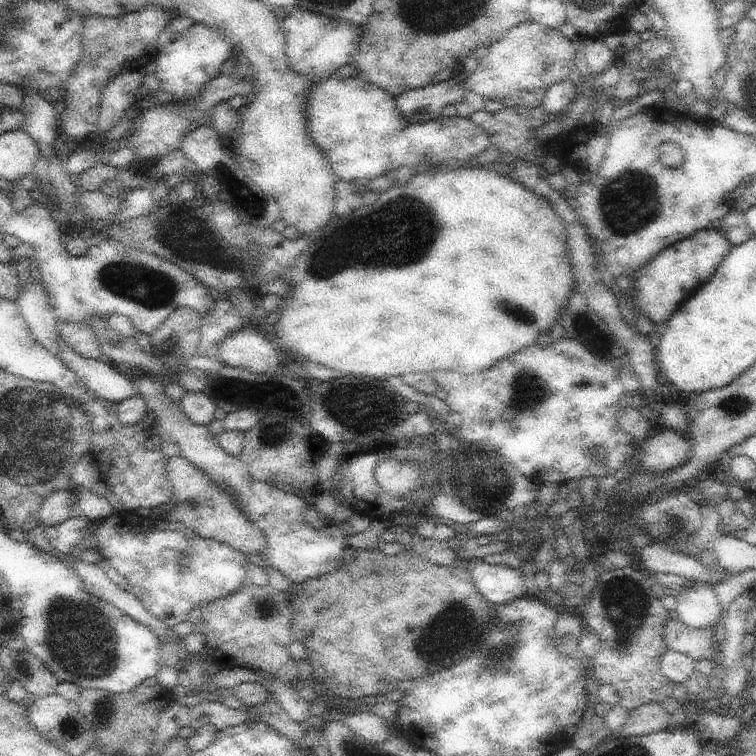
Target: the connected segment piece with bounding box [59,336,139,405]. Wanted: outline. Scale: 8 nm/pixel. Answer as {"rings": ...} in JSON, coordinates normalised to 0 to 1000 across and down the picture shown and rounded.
{"rings":[[[78,444],[78,451],[81,455],[81,474],[82,479],[86,479],[90,487],[94,487],[106,500],[106,503],[114,509],[114,513],[130,526],[138,528],[139,530],[159,534],[163,529],[172,529],[184,521],[183,515],[179,512],[179,508],[175,503],[167,500],[164,495],[159,495],[155,484],[151,484],[147,479],[140,475],[118,475],[106,471],[102,466],[98,466],[93,458],[90,458],[85,451],[81,450]]]}

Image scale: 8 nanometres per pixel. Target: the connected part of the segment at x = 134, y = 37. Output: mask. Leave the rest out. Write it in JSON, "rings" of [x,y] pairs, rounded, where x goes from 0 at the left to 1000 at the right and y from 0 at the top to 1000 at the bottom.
{"rings":[[[206,7],[155,22],[118,19],[110,25],[110,73],[83,116],[86,147],[78,152],[83,173],[103,189],[118,187],[131,155],[140,112],[164,91],[185,93],[208,74],[212,44],[222,37],[235,17]]]}

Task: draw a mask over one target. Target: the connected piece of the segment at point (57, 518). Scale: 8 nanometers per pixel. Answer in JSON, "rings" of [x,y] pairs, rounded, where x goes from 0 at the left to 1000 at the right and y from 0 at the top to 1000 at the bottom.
{"rings":[[[99,644],[78,649],[69,649],[56,665],[52,675],[52,684],[56,696],[73,697],[79,696],[85,689],[98,683],[95,669],[102,665],[103,657]]]}

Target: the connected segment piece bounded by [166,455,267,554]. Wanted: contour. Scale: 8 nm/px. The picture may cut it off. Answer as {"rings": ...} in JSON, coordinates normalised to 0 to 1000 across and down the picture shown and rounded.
{"rings":[[[237,602],[221,608],[220,627],[229,648],[222,685],[242,690],[267,712],[302,718],[319,731],[347,733],[352,729],[351,706],[317,677],[312,664],[291,643],[282,639],[269,622],[259,619],[247,606]]]}

